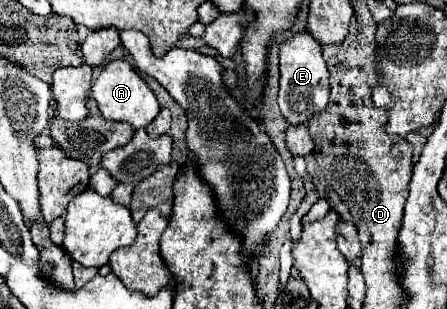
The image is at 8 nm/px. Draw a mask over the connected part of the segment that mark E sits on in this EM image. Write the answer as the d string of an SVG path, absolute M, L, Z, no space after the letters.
M296 32L292 38L280 44L280 92L278 92L278 106L282 116L290 124L304 124L312 118L314 112L322 110L328 104L330 94L330 72L326 60L322 56L320 42L308 32Z

